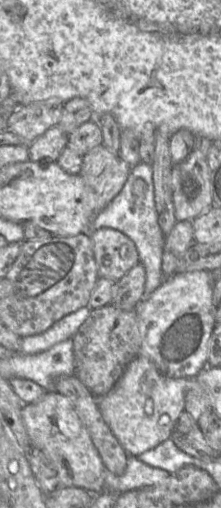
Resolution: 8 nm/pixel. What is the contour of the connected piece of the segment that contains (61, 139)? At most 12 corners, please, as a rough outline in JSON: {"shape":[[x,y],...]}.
{"shape":[[53,126],[29,145],[29,160],[56,162],[68,135]]}

